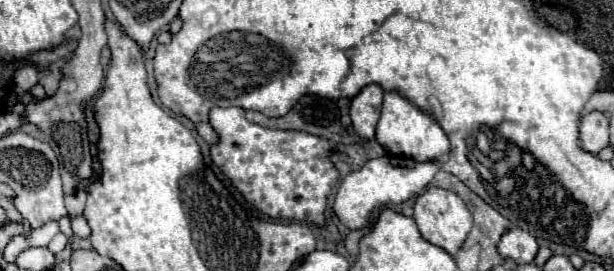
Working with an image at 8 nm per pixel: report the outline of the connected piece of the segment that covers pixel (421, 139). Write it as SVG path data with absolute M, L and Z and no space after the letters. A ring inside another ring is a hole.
M385 92L383 96L381 118L377 122L377 142L389 154L401 154L417 162L439 160L443 154L449 152L449 138L445 136L443 128L429 114L417 110L411 102L401 98L397 92Z

